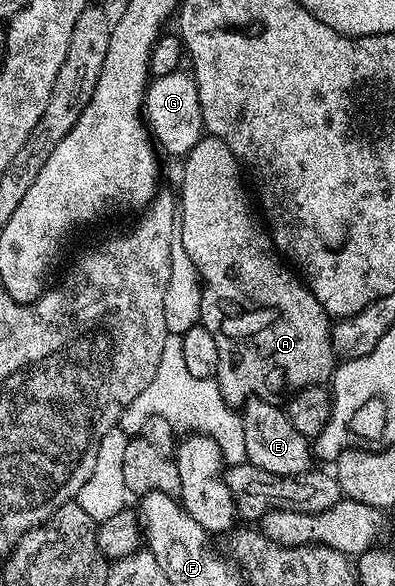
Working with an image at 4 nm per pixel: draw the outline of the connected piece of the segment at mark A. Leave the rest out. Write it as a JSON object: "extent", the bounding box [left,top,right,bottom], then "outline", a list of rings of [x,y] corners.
{"extent":[177,136,337,408],"outline":[[[204,136],[199,139],[195,147],[188,152],[182,159],[183,162],[183,183],[177,189],[177,229],[180,232],[181,242],[185,246],[185,251],[189,254],[189,259],[199,270],[199,276],[202,279],[203,299],[201,300],[200,319],[201,325],[211,333],[213,341],[217,343],[217,372],[214,380],[219,383],[221,396],[228,406],[232,408],[242,407],[247,399],[257,396],[259,398],[270,399],[271,394],[283,394],[290,396],[297,390],[304,390],[310,386],[317,386],[326,383],[334,374],[337,365],[337,355],[335,349],[331,346],[331,327],[332,319],[321,308],[321,304],[313,296],[313,292],[303,281],[302,277],[284,259],[278,250],[275,249],[275,243],[271,241],[271,235],[265,229],[264,223],[257,217],[253,209],[253,202],[247,199],[247,190],[243,187],[243,182],[239,179],[241,175],[241,163],[235,157],[235,153],[220,138],[214,136]]]}

